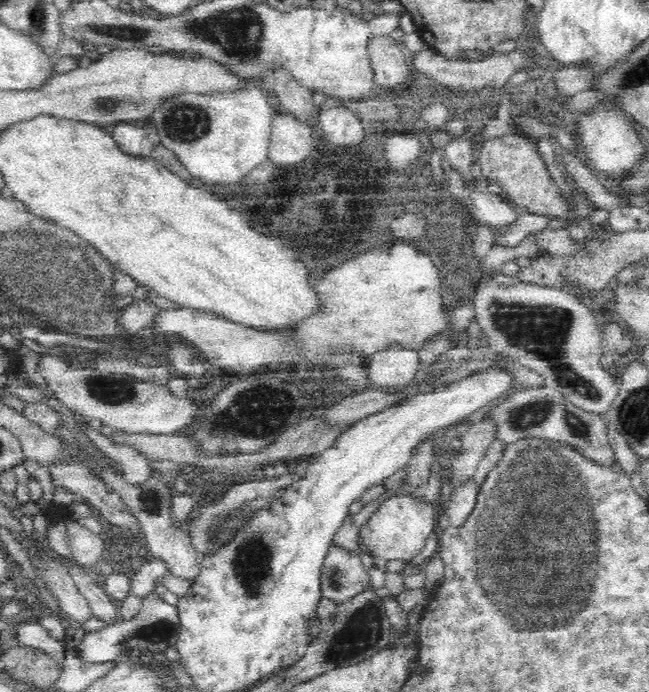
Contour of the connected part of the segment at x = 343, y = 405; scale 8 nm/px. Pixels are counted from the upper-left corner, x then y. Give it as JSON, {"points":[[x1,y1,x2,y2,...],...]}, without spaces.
{"points":[[370,387,356,395,346,396,334,402,321,412,329,420,329,424,344,424,356,422,360,418,382,412,388,407,394,407,398,393,381,391]]}

